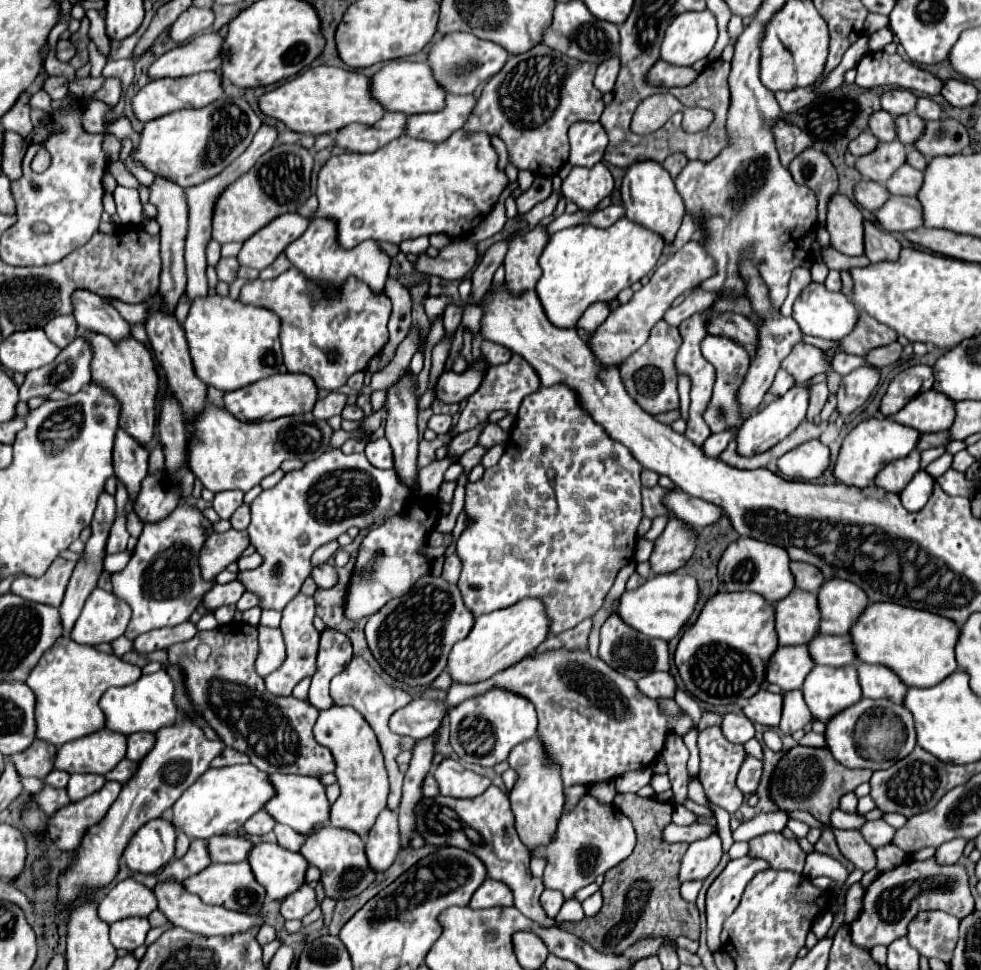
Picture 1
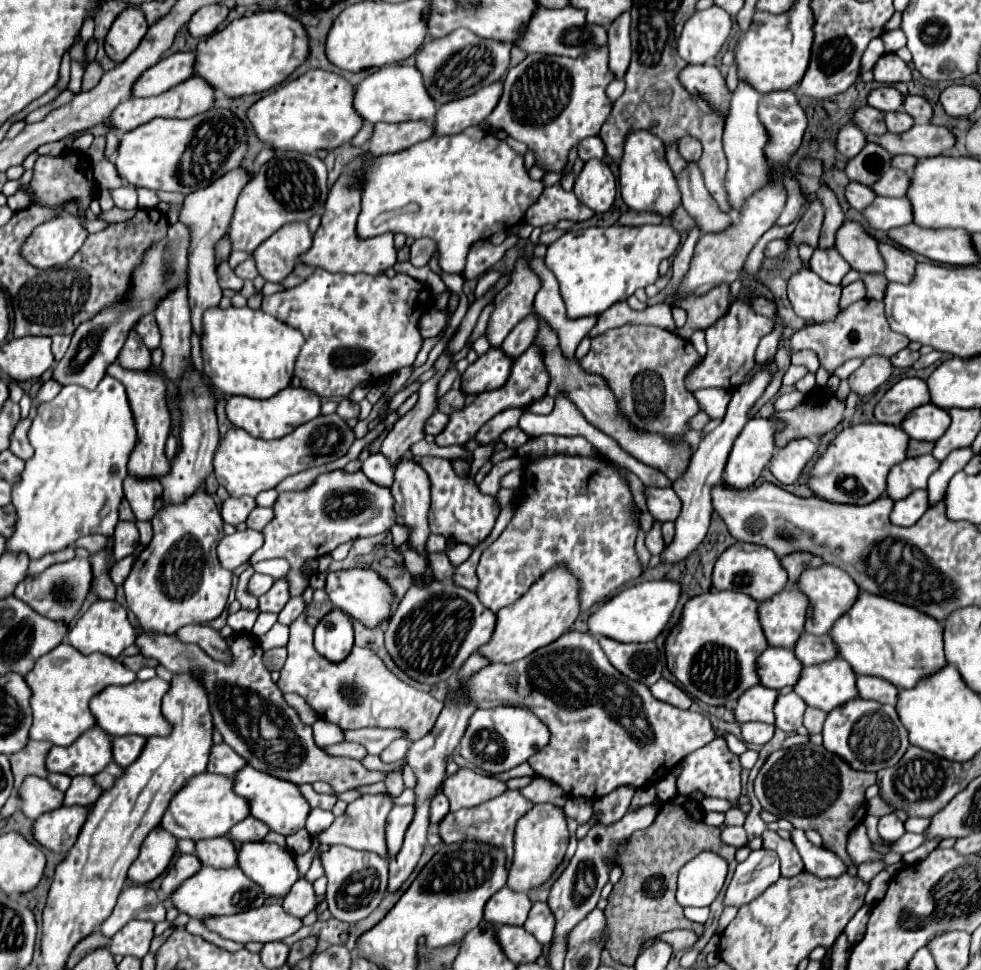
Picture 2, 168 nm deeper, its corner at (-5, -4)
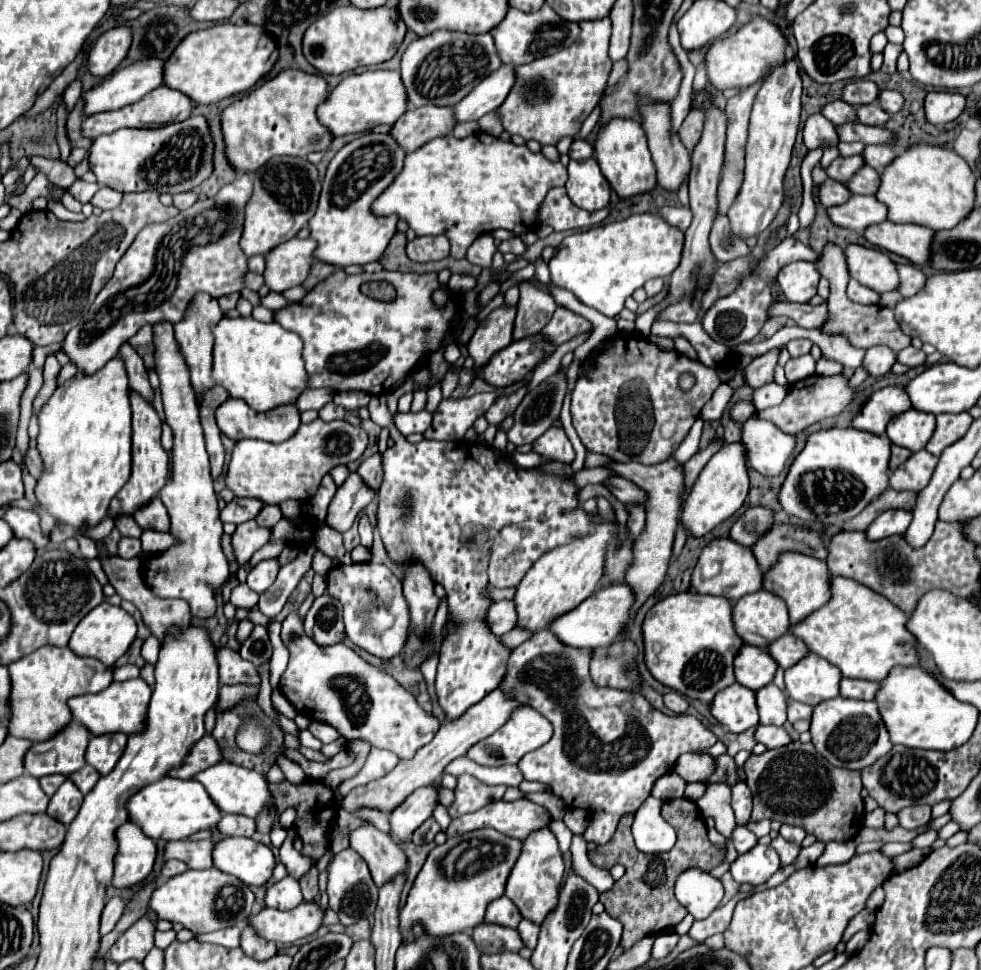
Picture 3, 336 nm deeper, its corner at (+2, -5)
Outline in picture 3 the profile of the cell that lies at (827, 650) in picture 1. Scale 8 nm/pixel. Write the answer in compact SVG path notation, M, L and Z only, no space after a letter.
M791 633L781 635L777 641L773 641L767 647L767 653L777 661L777 665L781 669L787 669L793 663L797 663L801 657L805 657L807 651L809 649L805 649L805 643L801 639L797 639L797 637L793 637Z

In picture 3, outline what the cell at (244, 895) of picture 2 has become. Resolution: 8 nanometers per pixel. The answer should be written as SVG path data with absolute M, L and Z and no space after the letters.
M187 869L181 875L167 879L159 885L149 901L149 909L157 915L157 919L165 919L169 923L181 923L185 929L197 933L227 929L227 927L243 927L247 917L251 915L251 905L255 901L253 891L233 875L225 875L219 869Z

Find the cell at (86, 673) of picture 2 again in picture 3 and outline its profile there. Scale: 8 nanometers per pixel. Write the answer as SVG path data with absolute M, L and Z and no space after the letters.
M45 645L19 661L9 663L9 677L11 677L11 693L9 693L9 727L7 733L13 737L29 739L31 743L49 739L63 729L71 721L71 711L67 707L67 699L73 695L97 693L105 689L111 681L111 669L101 665L99 661L79 657L69 647L55 647Z

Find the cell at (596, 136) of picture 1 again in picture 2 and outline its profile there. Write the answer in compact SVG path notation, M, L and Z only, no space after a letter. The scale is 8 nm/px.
M592 136L592 138L584 138L580 144L578 144L578 158L588 162L592 158L598 158L602 160L606 156L606 146L604 142L598 138L598 136Z

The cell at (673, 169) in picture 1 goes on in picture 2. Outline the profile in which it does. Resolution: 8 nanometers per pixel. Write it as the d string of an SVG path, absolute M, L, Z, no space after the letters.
M684 136L678 142L678 152L686 162L698 162L698 158L702 154L702 144L692 136Z

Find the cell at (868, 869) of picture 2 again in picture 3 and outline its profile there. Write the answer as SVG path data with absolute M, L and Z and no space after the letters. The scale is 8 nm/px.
M887 843L881 851L883 851L885 855L889 855L889 857L897 857L897 855L901 855L901 853L905 853L905 851L911 851L911 849L913 849L911 843Z

